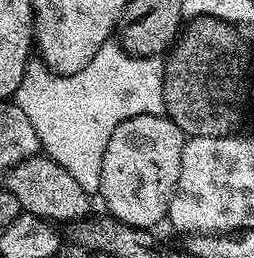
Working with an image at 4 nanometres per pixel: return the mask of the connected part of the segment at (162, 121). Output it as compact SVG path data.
M139 114L119 122L119 126L115 126L107 142L107 150L103 154L101 166L99 196L100 199L105 199L105 204L109 207L106 208L108 215L136 228L156 229L158 227L156 224L168 217L169 203L179 182L179 166L186 139L185 133L179 130L179 126L175 126L175 122L171 122L164 114L159 116Z

